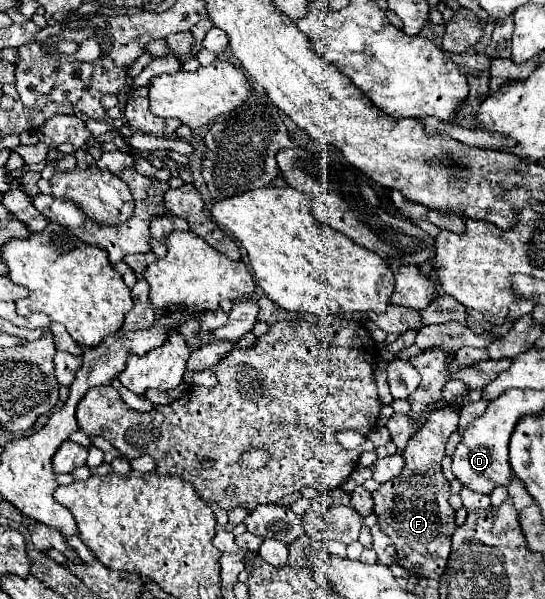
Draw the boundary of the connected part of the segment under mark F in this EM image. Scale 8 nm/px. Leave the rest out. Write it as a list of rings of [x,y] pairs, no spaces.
[[[453,406],[435,410],[409,440],[403,452],[405,468],[401,476],[385,482],[377,492],[373,492],[373,512],[379,516],[381,530],[385,530],[395,542],[397,562],[407,570],[417,570],[421,566],[423,578],[439,578],[445,572],[451,550],[451,536],[457,530],[455,510],[449,504],[451,486],[441,472],[441,458],[445,456],[447,438],[457,432],[457,428],[459,414]]]

